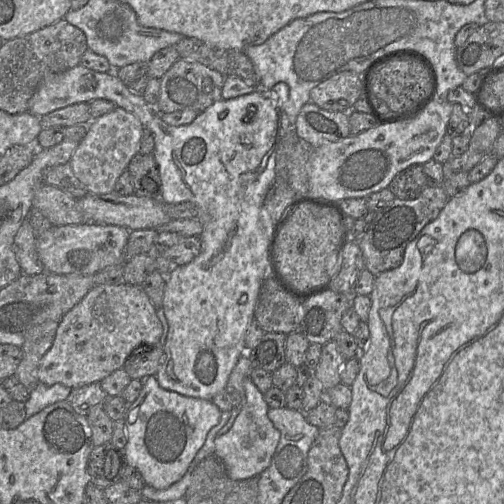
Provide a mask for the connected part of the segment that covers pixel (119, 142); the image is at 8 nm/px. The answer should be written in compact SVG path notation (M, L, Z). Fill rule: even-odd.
M121 107L90 122L69 161L74 175L85 185L89 194L108 194L114 191L117 179L139 153L143 131L144 126L139 118Z

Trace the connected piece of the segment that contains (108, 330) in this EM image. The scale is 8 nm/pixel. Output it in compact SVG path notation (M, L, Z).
M126 283L96 285L59 320L51 348L38 366L38 380L44 385L62 384L71 389L100 383L114 371L124 367L127 359L137 351L151 349L161 338L163 326L153 305L140 285Z

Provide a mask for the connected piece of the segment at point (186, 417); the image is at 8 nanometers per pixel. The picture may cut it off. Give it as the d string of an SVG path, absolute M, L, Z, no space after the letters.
M156 375L143 380L138 398L128 405L124 420L127 443L125 462L136 468L145 485L165 489L186 473L190 463L205 443L208 432L220 420L221 410L212 400L185 396L162 388Z

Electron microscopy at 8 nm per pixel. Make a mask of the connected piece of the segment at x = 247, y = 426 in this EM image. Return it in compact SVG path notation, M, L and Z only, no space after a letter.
M250 376L245 379L245 400L231 429L215 439L216 455L224 464L230 478L243 480L259 475L269 467L280 440L280 432L268 417L269 406L263 393Z

